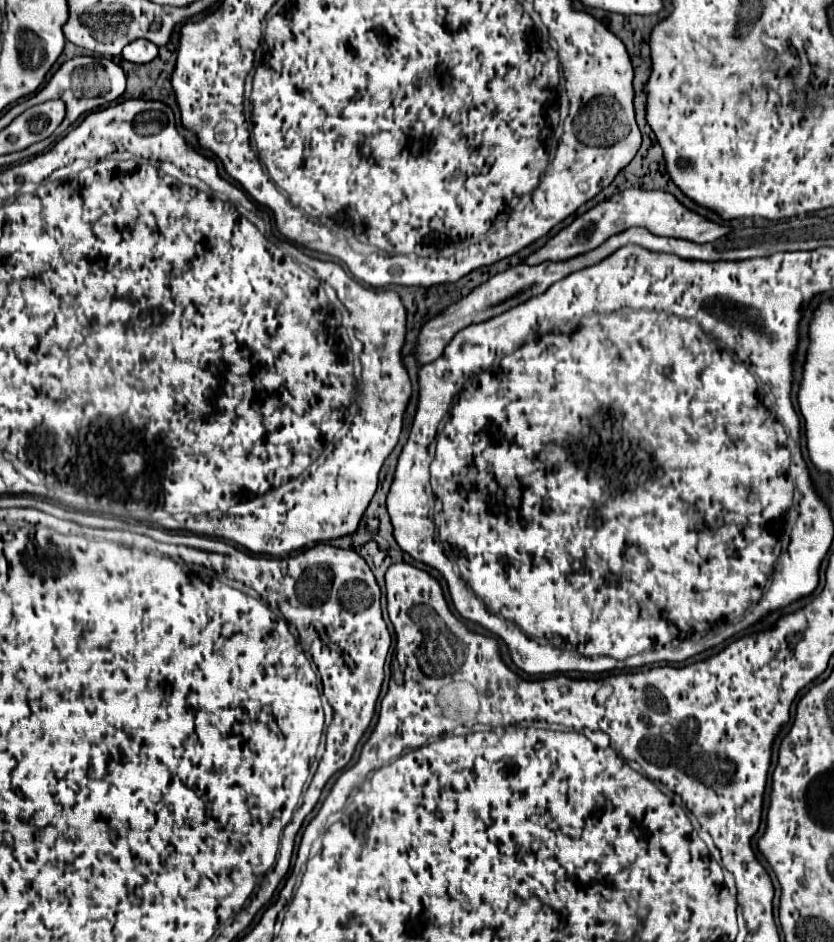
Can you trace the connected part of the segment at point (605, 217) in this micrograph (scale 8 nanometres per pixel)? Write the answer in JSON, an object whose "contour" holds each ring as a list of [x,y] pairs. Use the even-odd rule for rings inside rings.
{"contour":[[[627,189],[623,193],[609,197],[603,203],[597,203],[593,209],[585,211],[583,215],[577,215],[569,227],[561,229],[541,249],[531,253],[523,263],[541,265],[543,261],[567,261],[571,257],[577,257],[591,249],[597,249],[603,241],[607,241],[607,237],[613,237],[629,227],[645,227],[647,231],[651,231],[659,237],[675,237],[675,239],[685,239],[685,241],[695,241],[695,243],[711,243],[731,231],[725,225],[707,221],[705,217],[685,209],[671,193]]]}

